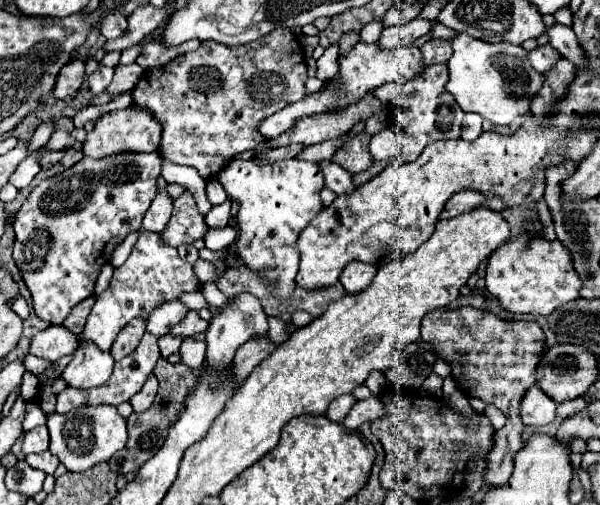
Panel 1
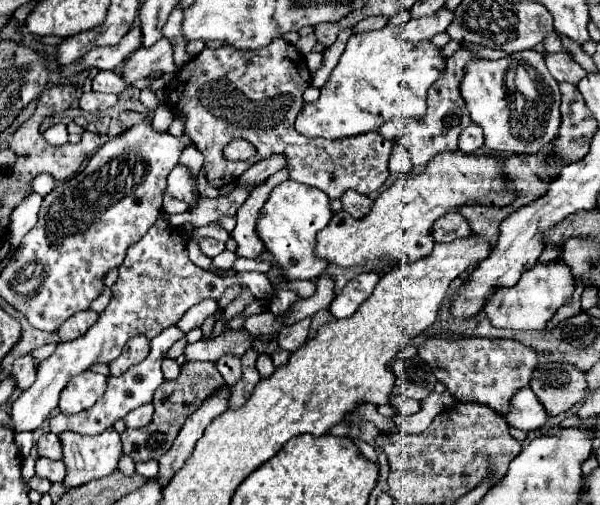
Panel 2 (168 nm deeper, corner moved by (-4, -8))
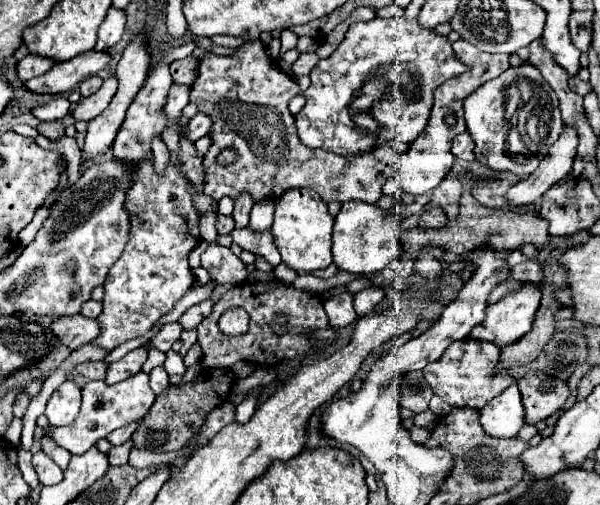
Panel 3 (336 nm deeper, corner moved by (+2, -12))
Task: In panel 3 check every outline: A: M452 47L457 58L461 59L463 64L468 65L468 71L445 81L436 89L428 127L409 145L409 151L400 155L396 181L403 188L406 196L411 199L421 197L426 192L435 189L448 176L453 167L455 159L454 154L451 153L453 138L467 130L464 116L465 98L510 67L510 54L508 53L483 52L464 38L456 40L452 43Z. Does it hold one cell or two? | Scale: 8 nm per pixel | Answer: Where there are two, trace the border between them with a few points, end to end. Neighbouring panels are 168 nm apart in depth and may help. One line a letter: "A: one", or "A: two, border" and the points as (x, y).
A: one

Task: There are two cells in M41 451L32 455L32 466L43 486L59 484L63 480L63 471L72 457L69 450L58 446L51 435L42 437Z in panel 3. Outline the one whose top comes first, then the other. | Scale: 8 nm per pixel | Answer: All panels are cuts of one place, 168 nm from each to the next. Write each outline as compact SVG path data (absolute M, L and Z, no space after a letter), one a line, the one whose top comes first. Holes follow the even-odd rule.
M45 434L40 442L41 451L45 452L45 454L47 454L47 456L57 464L57 466L62 468L62 470L65 470L72 457L71 452L61 446L58 446L56 440L53 440L52 436L48 434Z
M38 451L32 455L32 466L43 486L59 484L63 480L63 471L45 452Z

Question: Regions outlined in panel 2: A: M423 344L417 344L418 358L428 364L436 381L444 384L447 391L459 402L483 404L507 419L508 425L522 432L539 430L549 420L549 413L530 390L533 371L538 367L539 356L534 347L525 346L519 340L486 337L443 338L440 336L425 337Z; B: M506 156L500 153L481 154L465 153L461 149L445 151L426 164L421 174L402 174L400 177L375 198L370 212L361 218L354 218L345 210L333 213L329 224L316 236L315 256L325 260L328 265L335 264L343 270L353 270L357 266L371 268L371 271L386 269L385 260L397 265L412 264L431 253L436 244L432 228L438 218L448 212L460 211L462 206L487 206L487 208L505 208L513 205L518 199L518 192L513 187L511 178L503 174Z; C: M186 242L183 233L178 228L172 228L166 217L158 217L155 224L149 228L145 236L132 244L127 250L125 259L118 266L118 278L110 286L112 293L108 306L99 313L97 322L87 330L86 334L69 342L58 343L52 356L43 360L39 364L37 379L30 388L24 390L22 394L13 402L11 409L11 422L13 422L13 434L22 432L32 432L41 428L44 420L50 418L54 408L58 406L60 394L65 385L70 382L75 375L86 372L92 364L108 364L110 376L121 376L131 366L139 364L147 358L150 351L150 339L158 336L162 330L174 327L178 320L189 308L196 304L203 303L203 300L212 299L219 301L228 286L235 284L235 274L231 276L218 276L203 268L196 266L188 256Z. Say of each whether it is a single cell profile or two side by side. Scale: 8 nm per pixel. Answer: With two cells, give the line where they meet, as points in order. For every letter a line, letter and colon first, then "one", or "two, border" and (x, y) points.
A: two, border (529, 388), (523, 387), (510, 400), (510, 408), (505, 416)
B: one
C: two, border (150, 338), (143, 334), (133, 335), (124, 344), (120, 353), (108, 364)

